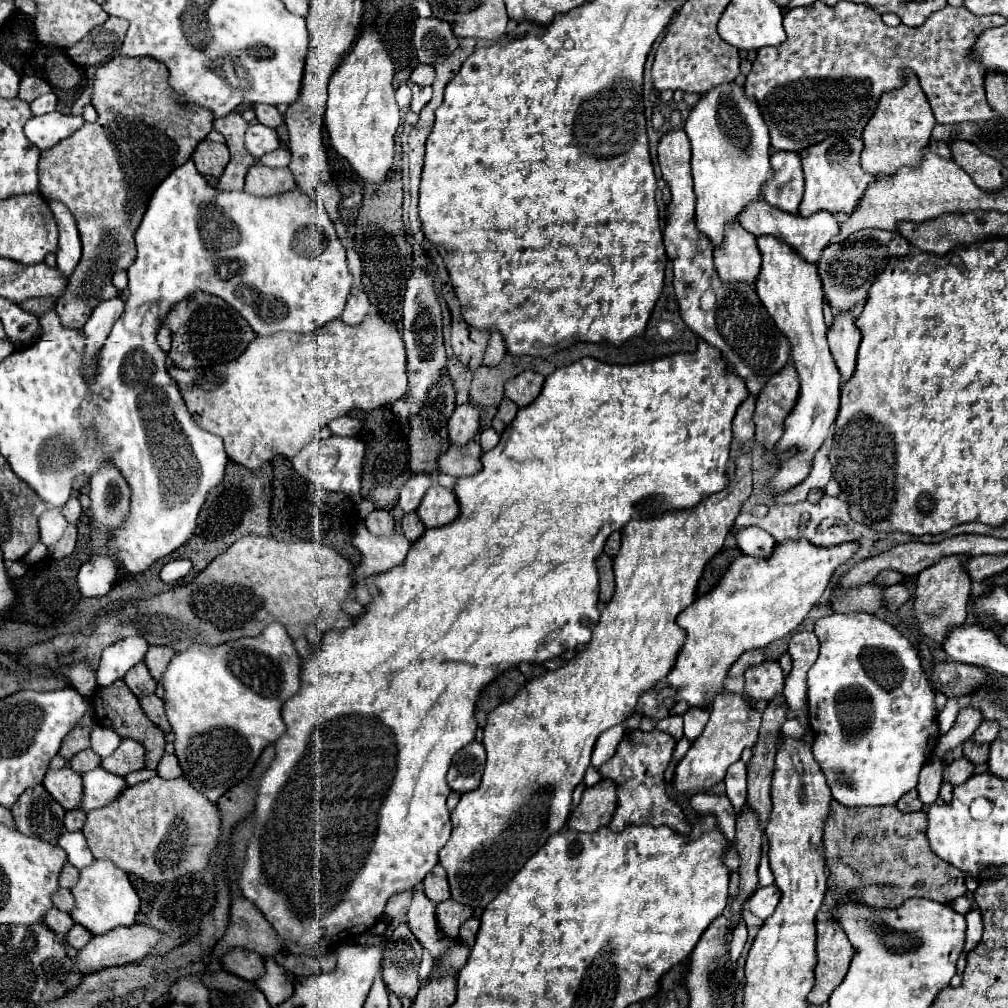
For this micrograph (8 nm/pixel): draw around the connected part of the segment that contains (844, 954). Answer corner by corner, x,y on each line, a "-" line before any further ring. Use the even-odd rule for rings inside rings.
827,912
817,914
817,966
815,988
809,994
809,1004
825,1004
831,992
843,982
849,962
853,958
853,946
843,934
841,926
829,920

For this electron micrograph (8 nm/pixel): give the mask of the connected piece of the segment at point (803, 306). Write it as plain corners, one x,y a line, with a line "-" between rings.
759,236
757,246
761,250
763,264
755,282
755,290
777,328
781,328
783,336
789,340
791,364
795,366
801,382
797,404
785,420
783,436
775,444
775,454
795,450
793,456
781,460
777,474
771,478
771,490
779,496
809,476
813,456
823,446
829,428
839,414
841,374
827,346
827,326
823,322
823,286
817,274
817,266
805,262
799,254
793,252
793,248
789,248
789,244
781,244
779,238

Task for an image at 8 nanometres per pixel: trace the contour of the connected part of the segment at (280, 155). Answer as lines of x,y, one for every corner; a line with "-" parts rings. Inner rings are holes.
277,148
277,150
269,152
269,154
265,154
259,162
269,166
269,168
285,168
291,162
291,152
287,148

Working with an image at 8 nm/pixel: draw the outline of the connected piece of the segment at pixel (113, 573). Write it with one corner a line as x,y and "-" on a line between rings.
97,556
85,562
77,576
83,596
107,594
117,580
117,570
119,566
115,566
115,562
109,556

